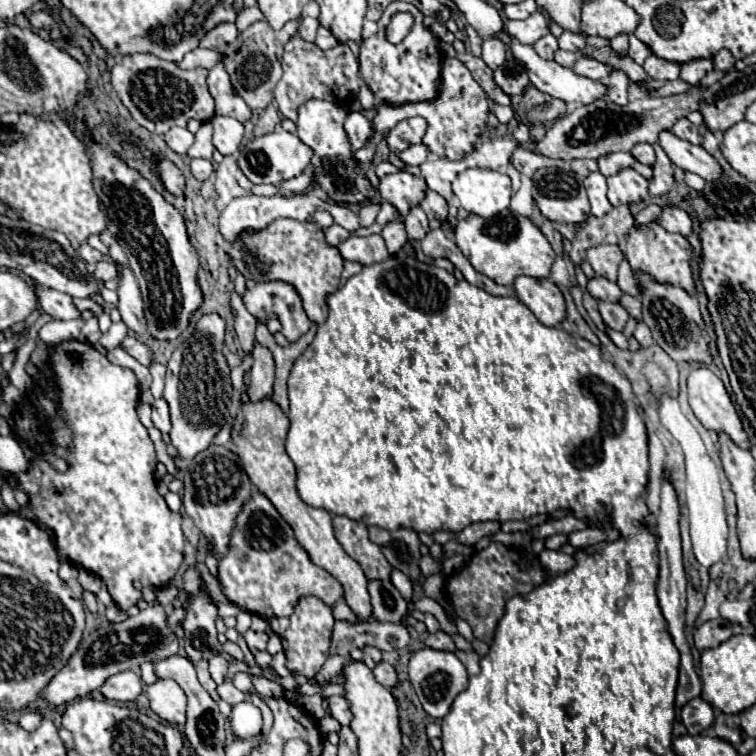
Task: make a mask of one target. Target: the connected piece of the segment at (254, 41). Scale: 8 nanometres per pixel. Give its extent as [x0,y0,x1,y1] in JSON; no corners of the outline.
[221,20,297,110]

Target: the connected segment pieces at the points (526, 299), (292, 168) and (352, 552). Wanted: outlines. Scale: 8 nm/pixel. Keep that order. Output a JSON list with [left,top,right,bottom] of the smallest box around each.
[[513,276,565,326],[239,130,313,184],[333,516,391,578]]

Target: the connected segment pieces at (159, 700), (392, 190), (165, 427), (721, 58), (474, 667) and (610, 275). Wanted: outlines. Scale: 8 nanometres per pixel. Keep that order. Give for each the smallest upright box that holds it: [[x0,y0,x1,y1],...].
[[145,678,187,724],[379,172,425,214],[153,398,171,434],[713,50,735,70],[455,650,479,676],[587,244,623,280]]

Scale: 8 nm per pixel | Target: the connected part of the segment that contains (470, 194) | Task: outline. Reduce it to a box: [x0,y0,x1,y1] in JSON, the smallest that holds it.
[453,168,511,218]

